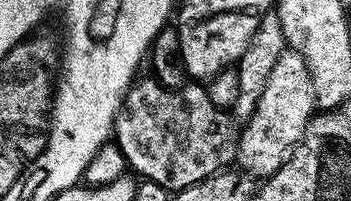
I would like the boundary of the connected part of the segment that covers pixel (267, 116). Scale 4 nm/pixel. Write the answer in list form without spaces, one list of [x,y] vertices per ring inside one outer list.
[[[283,50],[281,60],[277,60],[277,68],[273,68],[273,76],[269,76],[269,84],[265,84],[257,112],[253,112],[251,119],[242,127],[238,165],[257,180],[266,180],[276,174],[290,160],[291,151],[303,139],[316,110],[315,89],[305,60],[297,50]]]

